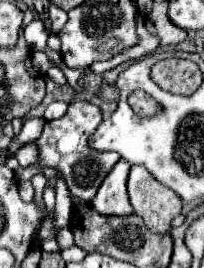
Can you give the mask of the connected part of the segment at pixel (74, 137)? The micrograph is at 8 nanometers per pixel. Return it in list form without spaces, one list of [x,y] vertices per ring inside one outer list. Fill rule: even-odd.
[[[73,101],[69,103],[69,109],[61,119],[45,123],[43,133],[35,143],[39,147],[41,163],[59,169],[69,185],[71,195],[83,199],[85,203],[91,203],[105,175],[109,175],[109,171],[121,159],[119,155],[115,155],[115,151],[95,151],[93,147],[89,147],[89,139],[101,121],[103,121],[103,113],[97,105],[89,101]]]

